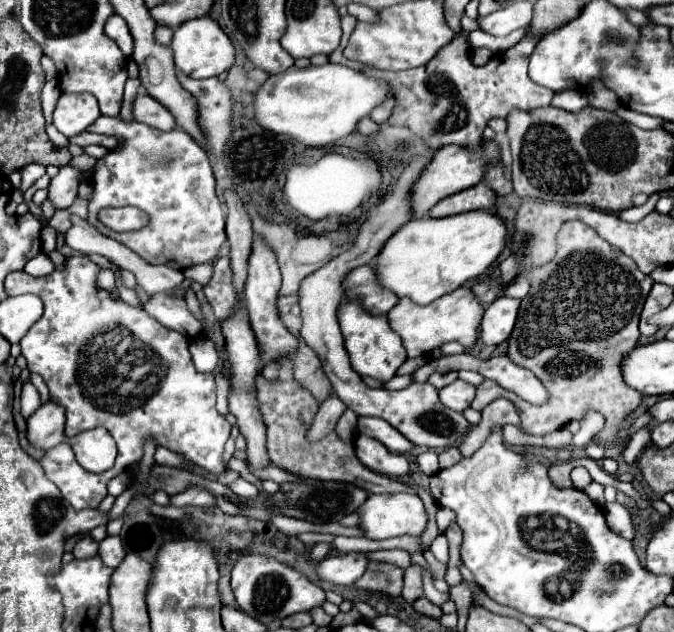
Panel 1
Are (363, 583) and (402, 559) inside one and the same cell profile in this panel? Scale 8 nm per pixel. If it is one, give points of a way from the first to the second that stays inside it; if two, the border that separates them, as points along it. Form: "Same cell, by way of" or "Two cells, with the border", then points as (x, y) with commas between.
Two cells, with the border (368, 562), (378, 561), (379, 563), (392, 563), (393, 565), (401, 567), (402, 569), (404, 569), (404, 571)

